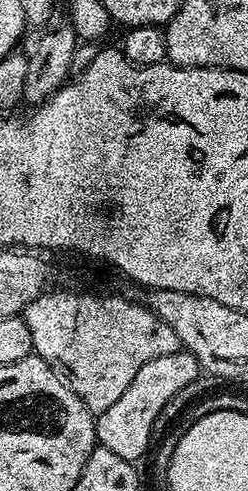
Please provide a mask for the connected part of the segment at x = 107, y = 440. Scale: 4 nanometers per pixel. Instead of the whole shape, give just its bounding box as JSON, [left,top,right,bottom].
[96,349,200,463]

